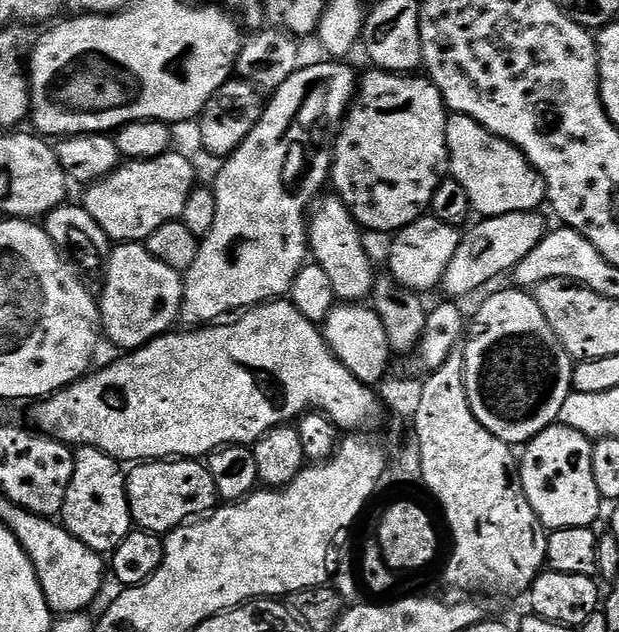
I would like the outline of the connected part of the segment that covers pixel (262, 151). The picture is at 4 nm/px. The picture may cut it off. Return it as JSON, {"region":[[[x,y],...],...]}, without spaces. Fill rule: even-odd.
{"region":[[[343,60],[324,61],[316,66],[304,65],[293,72],[270,95],[257,128],[224,161],[221,174],[213,183],[217,220],[213,220],[213,228],[200,241],[197,260],[193,260],[183,279],[183,307],[179,309],[179,316],[184,327],[199,328],[250,307],[282,299],[290,291],[297,272],[308,261],[309,211],[324,193],[323,185],[328,185],[333,157],[332,143],[315,142],[315,137],[322,130],[342,123],[357,93],[357,74],[355,78],[353,67],[346,66],[348,63]]]}

